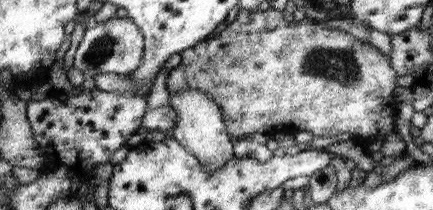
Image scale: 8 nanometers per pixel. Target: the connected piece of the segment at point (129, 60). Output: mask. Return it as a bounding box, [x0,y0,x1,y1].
[73,17,145,77]

